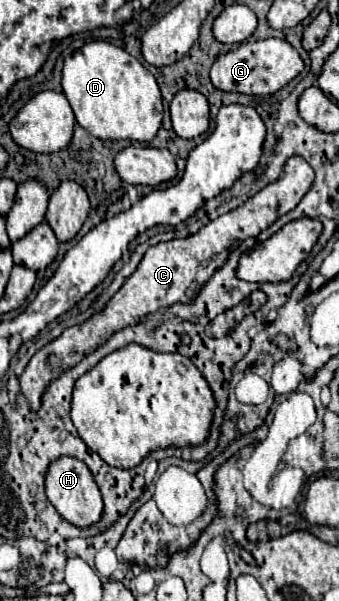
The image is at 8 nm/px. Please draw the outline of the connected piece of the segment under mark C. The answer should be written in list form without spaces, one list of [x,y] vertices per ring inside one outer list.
[[[293,156],[285,162],[281,178],[277,178],[277,182],[269,182],[245,204],[219,216],[217,220],[211,220],[199,232],[187,238],[173,238],[169,242],[159,242],[151,246],[139,262],[137,270],[125,280],[125,284],[115,292],[115,296],[105,304],[101,312],[93,314],[79,326],[67,328],[59,338],[51,340],[41,350],[37,350],[35,356],[29,360],[25,372],[19,378],[19,384],[31,408],[37,410],[41,406],[41,396],[51,380],[59,378],[65,370],[75,366],[87,352],[103,344],[113,332],[137,324],[143,316],[157,312],[165,306],[171,306],[175,302],[191,302],[191,298],[197,296],[197,292],[211,278],[211,274],[223,266],[233,248],[237,248],[245,238],[257,236],[279,216],[287,214],[299,204],[303,194],[311,188],[313,178],[313,168],[301,156]]]

